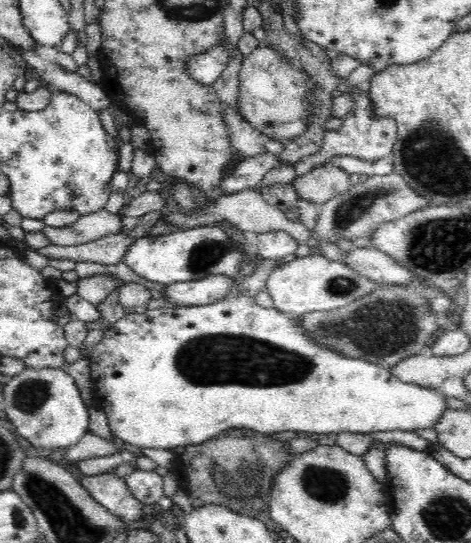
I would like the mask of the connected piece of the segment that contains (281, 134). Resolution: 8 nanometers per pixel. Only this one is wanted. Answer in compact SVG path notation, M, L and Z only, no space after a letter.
M266 43L255 48L245 59L239 71L239 113L255 129L269 139L289 141L303 135L309 121L310 101L308 94L315 82L305 70L297 69L295 63L281 49Z

